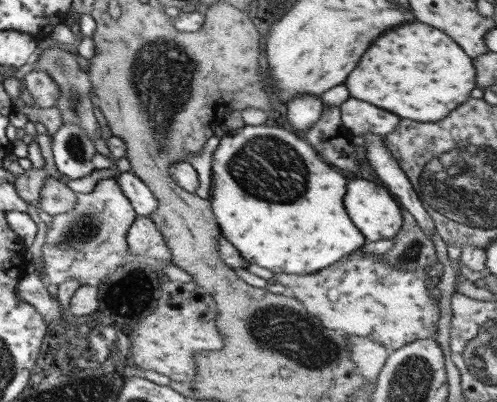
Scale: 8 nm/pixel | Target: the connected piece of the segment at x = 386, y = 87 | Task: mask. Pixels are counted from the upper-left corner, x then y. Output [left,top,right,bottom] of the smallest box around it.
[346,22,476,122]

